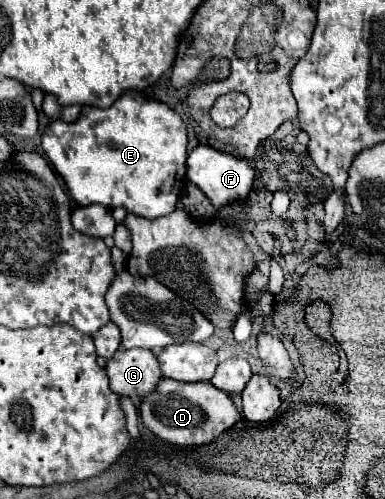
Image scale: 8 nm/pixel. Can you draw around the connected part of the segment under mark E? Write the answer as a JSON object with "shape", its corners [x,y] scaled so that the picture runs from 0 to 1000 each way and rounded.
{"shape":[[[330,180],[283,216],[221,212],[195,244],[138,240],[106,269],[106,293],[143,341],[169,361],[184,397],[205,413],[262,409],[283,421],[325,413],[340,429],[371,437],[434,433],[455,421],[470,381],[481,377],[481,317],[486,317],[486,261],[470,232],[429,204],[382,200],[356,180]]]}

